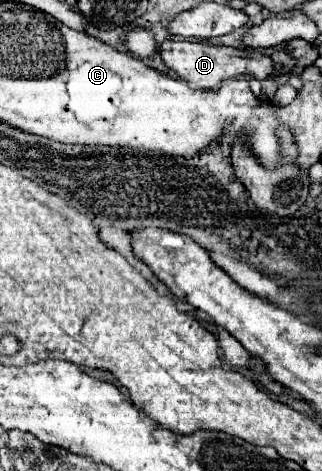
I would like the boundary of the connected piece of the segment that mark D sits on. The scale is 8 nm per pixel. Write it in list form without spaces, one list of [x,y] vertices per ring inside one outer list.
[[[166,39],[160,43],[158,49],[164,65],[172,69],[180,79],[188,81],[196,89],[216,89],[222,79],[240,75],[240,73],[250,73],[258,79],[264,79],[270,75],[272,69],[272,59],[260,53],[250,53],[246,49],[234,49],[234,47],[224,47],[224,45],[210,45],[204,41],[188,41],[188,39]]]

